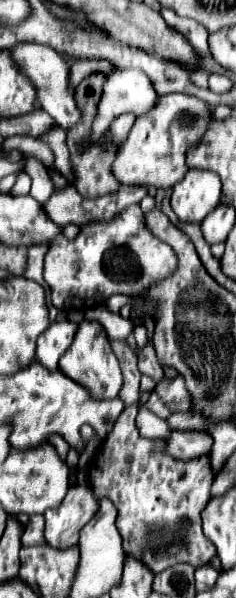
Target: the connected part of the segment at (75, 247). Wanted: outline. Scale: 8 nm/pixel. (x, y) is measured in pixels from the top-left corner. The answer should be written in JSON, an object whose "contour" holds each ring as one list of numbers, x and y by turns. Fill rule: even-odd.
{"contour":[[130,205,112,217,112,221,82,225,78,237,72,241,56,237,44,259,44,279,50,287,54,307,62,311,86,311,100,307,110,295,132,297,144,293,150,283,168,277,176,269,176,263,174,251,146,229,140,205]]}

